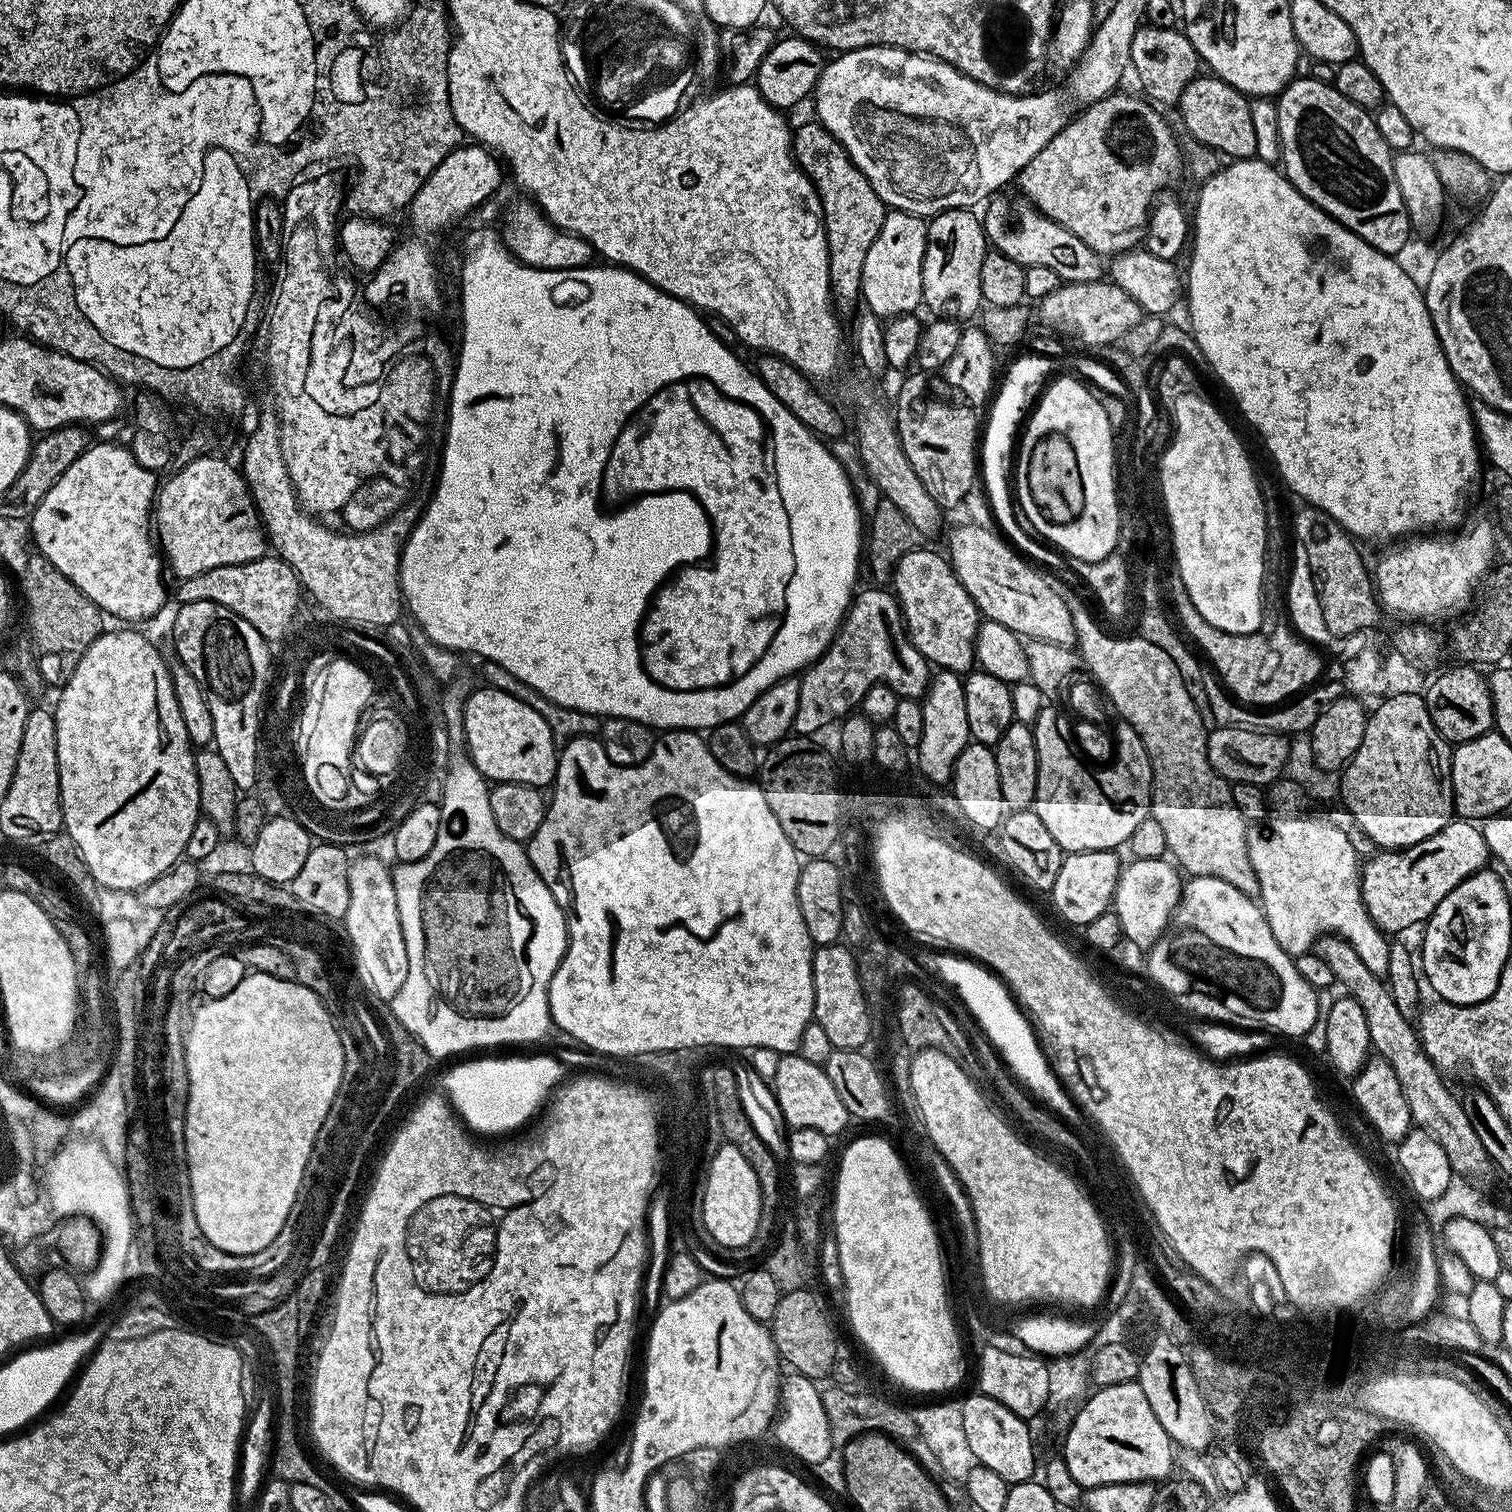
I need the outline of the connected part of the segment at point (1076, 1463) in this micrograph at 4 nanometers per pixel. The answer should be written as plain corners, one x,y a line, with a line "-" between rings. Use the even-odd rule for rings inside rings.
1137,1382
1115,1384
1105,1388
1096,1388
1093,1393
1093,1396
1080,1409
1078,1407
1075,1409
1072,1424
1062,1436
1064,1439
1062,1459
1072,1477
1085,1489
1103,1484
1163,1481
1169,1475
1168,1467
1173,1467
1174,1448
1168,1439
1166,1430
1155,1418
1150,1404
1146,1400
1146,1395
1142,1392
1142,1386

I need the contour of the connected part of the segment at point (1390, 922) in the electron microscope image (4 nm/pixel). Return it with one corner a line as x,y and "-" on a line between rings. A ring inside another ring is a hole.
1454,818
1446,827
1438,830
1438,834
1403,850
1385,851
1377,860
1366,864
1360,873
1360,889
1366,910
1374,923
1389,933
1400,932
1403,928
1412,928
1416,923
1419,925
1421,922
1427,921
1428,917
1432,916
1434,910
1441,904
1443,898
1454,890
1454,887
1460,885
1474,873
1483,871
1487,867
1486,862
1490,860
1490,857
1491,852
1486,846
1479,827
1471,821

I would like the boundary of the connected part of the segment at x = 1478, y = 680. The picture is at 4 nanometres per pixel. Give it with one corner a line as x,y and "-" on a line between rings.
1460,666
1444,672
1426,691
1428,710
1432,713
1434,726
1449,742
1473,740
1493,731
1491,690
1483,671
1472,666

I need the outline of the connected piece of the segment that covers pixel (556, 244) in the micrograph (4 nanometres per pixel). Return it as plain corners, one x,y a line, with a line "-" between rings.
521,200
522,202
516,203
506,214
504,220
504,228
500,230
502,242
509,253
516,257
523,264
527,264
532,268
544,268
544,269
566,269
566,268
578,268
589,265
594,257
594,249
592,245
585,242
580,236
576,236
572,233
565,232
564,229
556,227
556,225
550,223
545,219
543,212
528,200

